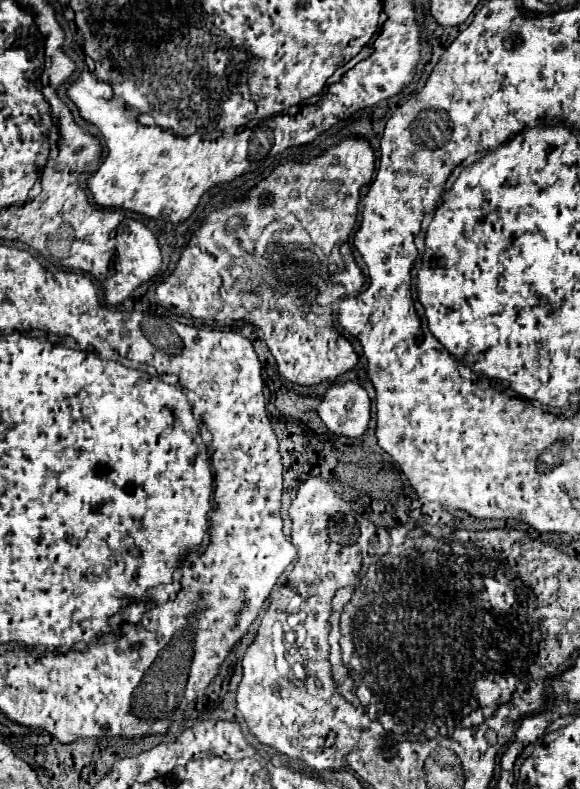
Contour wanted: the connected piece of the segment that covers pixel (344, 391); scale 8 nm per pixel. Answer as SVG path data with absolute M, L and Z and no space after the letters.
M356 382L332 384L322 396L318 416L330 432L346 438L360 438L370 424L368 392Z

